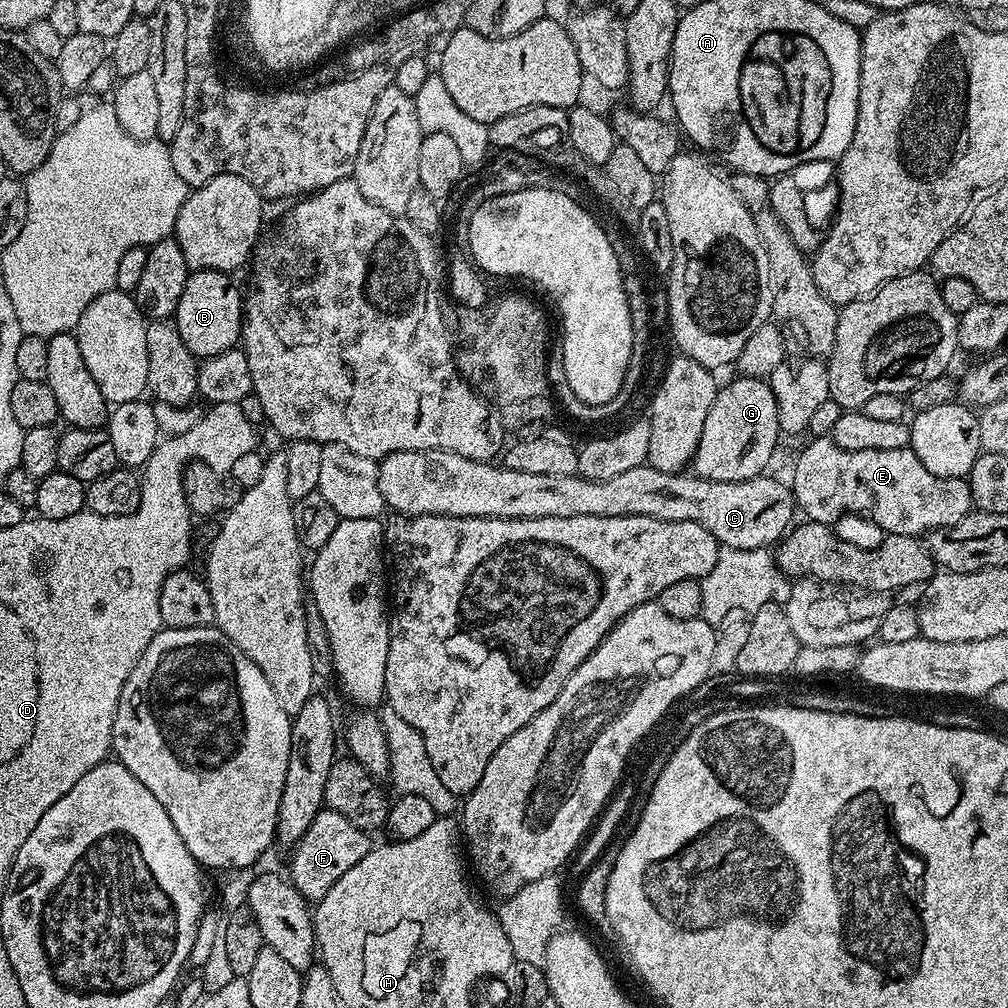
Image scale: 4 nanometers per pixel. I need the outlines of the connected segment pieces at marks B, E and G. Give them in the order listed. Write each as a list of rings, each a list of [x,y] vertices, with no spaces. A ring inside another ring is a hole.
[[[206,270],[189,275],[182,298],[178,298],[174,323],[182,342],[197,358],[221,355],[232,350],[242,338],[242,325],[246,320],[246,304],[235,292],[233,277],[226,272]]]
[[[827,435],[817,436],[810,439],[808,445],[800,452],[800,457],[796,460],[796,469],[792,472],[792,480],[790,479],[790,487],[794,497],[794,504],[797,509],[800,508],[805,512],[807,519],[813,524],[835,525],[835,520],[839,518],[843,512],[865,512],[878,527],[881,533],[890,536],[915,536],[923,537],[925,534],[934,531],[935,528],[942,526],[954,526],[954,522],[962,522],[962,518],[966,518],[968,513],[973,511],[972,495],[970,494],[970,486],[967,479],[958,476],[935,476],[930,474],[930,470],[926,470],[926,466],[922,466],[922,462],[913,453],[911,447],[899,448],[898,450],[842,450]]]
[[[737,375],[735,379],[717,391],[714,406],[710,406],[710,414],[706,414],[706,426],[702,426],[702,438],[691,467],[695,475],[704,480],[738,482],[761,475],[776,452],[776,439],[781,439],[782,436],[778,422],[778,406],[771,383],[767,379],[754,376]]]

